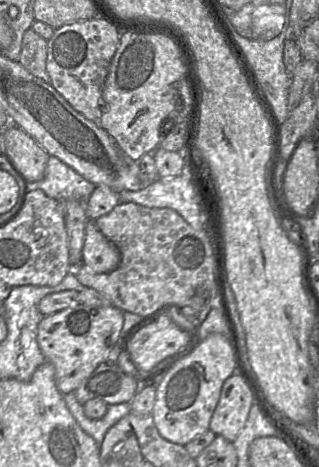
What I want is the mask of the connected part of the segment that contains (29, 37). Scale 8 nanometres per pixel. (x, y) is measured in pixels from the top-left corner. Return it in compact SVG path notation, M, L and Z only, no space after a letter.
M29 28L23 35L19 63L34 76L50 83L46 69L47 41Z

